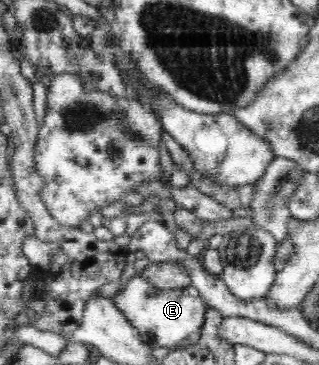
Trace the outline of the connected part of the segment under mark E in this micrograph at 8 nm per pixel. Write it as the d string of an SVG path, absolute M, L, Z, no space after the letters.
M142 273L135 275L113 297L119 311L128 318L139 332L146 344L152 347L176 347L194 332L200 333L205 322L206 303L194 286L187 288L158 290L152 287Z

